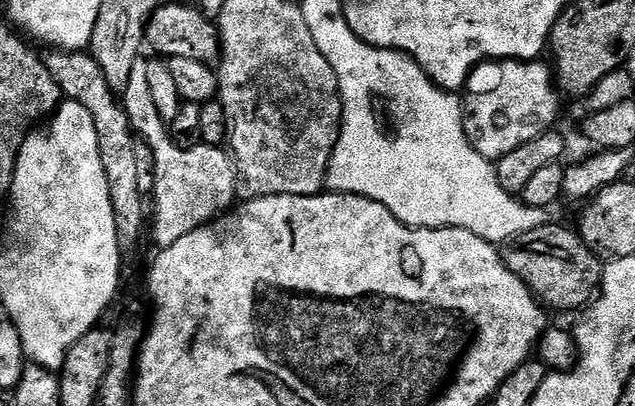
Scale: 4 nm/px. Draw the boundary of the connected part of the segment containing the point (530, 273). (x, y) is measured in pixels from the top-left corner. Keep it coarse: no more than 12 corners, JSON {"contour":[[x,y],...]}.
{"contour":[[543,224],[504,247],[506,268],[550,311],[588,307],[602,259]]}

